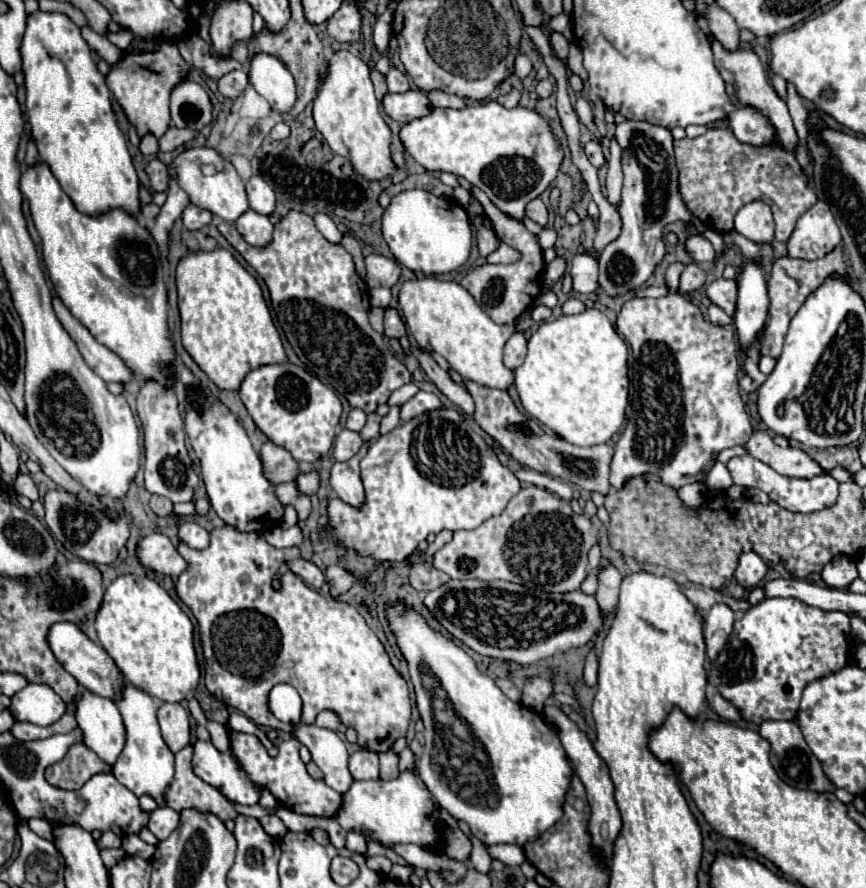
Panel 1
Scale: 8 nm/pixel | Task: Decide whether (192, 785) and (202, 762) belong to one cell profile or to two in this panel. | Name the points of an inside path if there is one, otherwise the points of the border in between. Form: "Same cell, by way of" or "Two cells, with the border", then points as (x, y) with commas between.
Two cells, with the border (193, 746), (192, 766), (195, 775), (205, 781), (206, 784), (214, 787), (231, 803)

